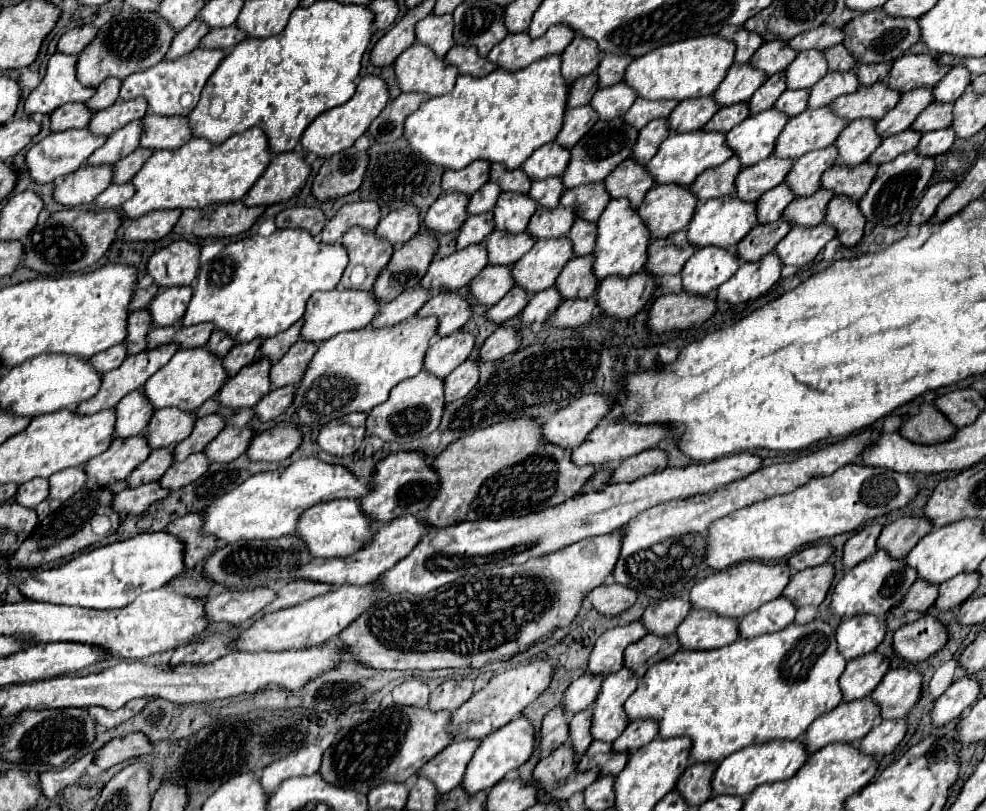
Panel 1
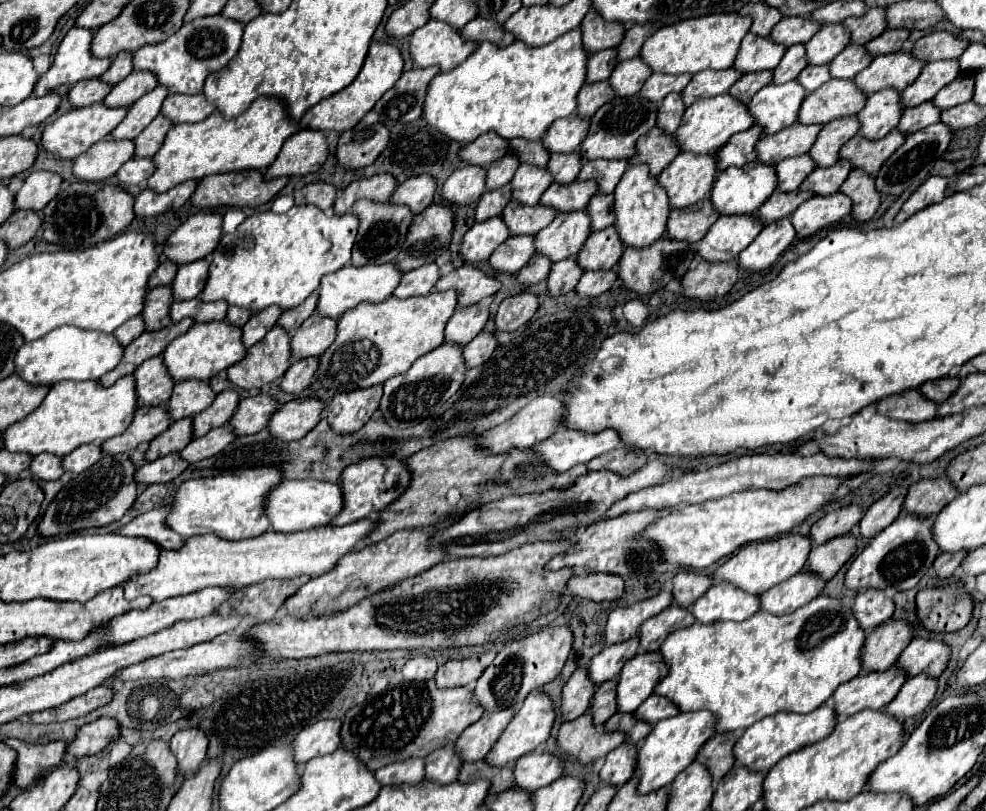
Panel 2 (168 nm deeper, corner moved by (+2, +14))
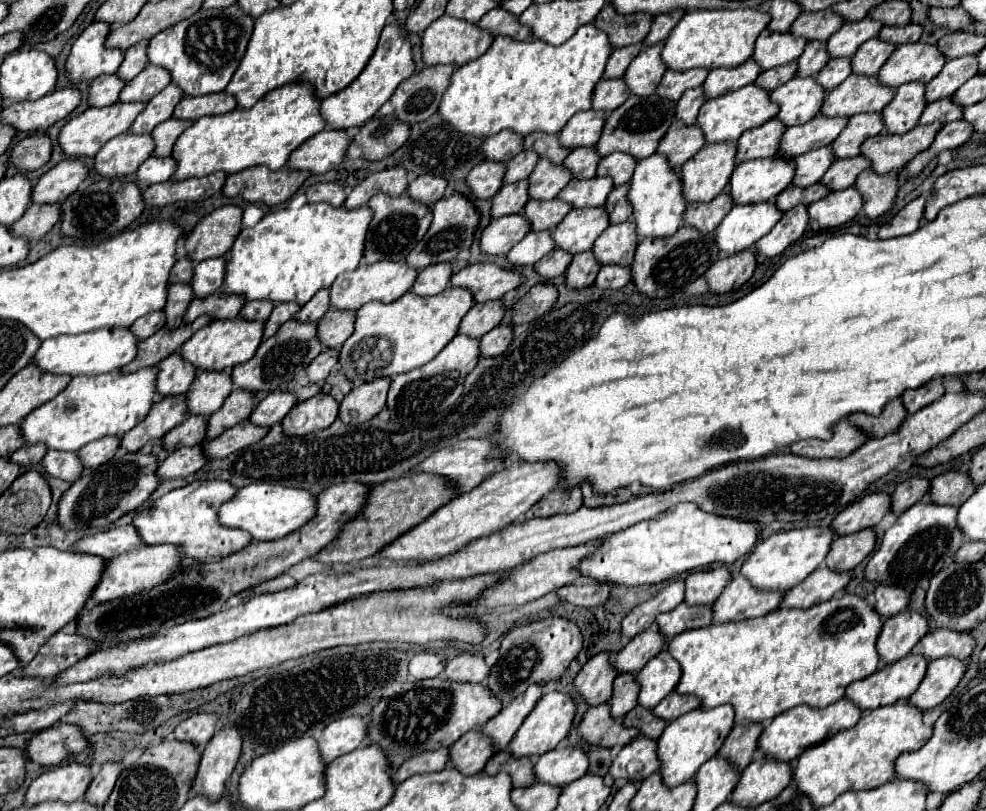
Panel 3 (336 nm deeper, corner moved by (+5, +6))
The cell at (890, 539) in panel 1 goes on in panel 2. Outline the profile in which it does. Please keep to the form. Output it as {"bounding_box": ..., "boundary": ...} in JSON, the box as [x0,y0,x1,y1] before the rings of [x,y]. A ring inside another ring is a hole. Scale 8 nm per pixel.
{"bounding_box":[901,478,957,518],"boundary":[[[947,478],[921,480],[909,488],[901,514],[915,514],[919,518],[933,518],[955,496],[957,496],[957,490],[951,486],[951,482],[947,482]]]}

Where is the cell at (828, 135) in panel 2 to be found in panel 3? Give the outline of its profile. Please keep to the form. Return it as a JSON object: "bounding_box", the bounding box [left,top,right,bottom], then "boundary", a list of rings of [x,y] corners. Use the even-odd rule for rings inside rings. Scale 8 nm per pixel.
{"bounding_box":[832,114,884,158],"boundary":[[[856,114],[850,118],[848,126],[840,132],[840,138],[832,142],[836,158],[854,158],[860,154],[860,146],[866,138],[872,138],[884,130],[882,114]]]}

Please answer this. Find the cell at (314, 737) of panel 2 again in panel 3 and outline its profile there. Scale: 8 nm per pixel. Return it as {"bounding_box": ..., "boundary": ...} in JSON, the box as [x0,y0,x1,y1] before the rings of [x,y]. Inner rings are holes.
{"bounding_box":[318,716,368,762],"boundary":[[[348,716],[328,724],[318,740],[320,754],[326,762],[356,750],[368,734],[368,720],[364,716]]]}

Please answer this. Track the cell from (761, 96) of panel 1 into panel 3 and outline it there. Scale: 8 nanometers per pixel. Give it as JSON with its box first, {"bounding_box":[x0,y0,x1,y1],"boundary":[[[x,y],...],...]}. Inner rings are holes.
{"bounding_box":[796,40,830,76],"boundary":[[[812,40],[808,42],[804,54],[798,58],[798,74],[796,76],[816,76],[816,72],[820,68],[824,68],[828,64],[830,56],[826,52],[826,42],[820,40]]]}

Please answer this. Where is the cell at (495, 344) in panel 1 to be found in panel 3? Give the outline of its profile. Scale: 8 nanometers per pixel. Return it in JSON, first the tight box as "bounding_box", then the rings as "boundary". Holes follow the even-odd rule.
{"bounding_box":[512,282,558,324],"boundary":[[[542,282],[542,284],[536,284],[528,290],[526,296],[522,296],[516,304],[514,304],[514,316],[512,316],[512,322],[514,324],[526,324],[526,322],[532,322],[536,320],[538,316],[546,314],[554,302],[558,300],[558,290],[556,286],[552,286],[550,282]]]}

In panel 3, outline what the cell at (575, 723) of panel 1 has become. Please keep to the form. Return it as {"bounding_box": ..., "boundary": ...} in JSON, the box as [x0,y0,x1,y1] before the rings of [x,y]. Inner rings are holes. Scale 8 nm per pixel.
{"bounding_box":[612,674,640,716],"boundary":[[[618,674],[612,694],[612,716],[626,716],[638,704],[638,692],[640,684],[636,682],[636,674]]]}

